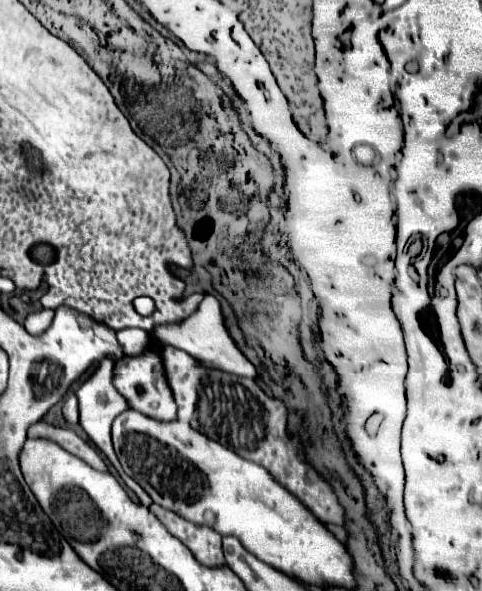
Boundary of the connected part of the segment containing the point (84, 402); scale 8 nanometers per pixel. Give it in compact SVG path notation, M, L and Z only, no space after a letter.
M102 359L102 361L94 367L94 371L90 373L90 377L76 389L76 397L78 397L78 413L80 413L80 425L82 425L82 429L88 433L88 437L92 439L92 443L110 459L110 463L112 463L112 465L116 467L116 471L120 473L122 481L138 495L140 503L142 503L144 507L148 507L148 505L152 503L152 499L148 497L148 493L146 493L132 477L128 477L128 475L122 471L122 467L120 467L120 463L118 463L118 457L116 457L116 453L114 453L114 449L112 449L112 441L110 441L110 425L112 425L114 417L118 417L122 411L128 409L126 399L124 399L124 397L114 389L114 385L112 385L112 359Z

